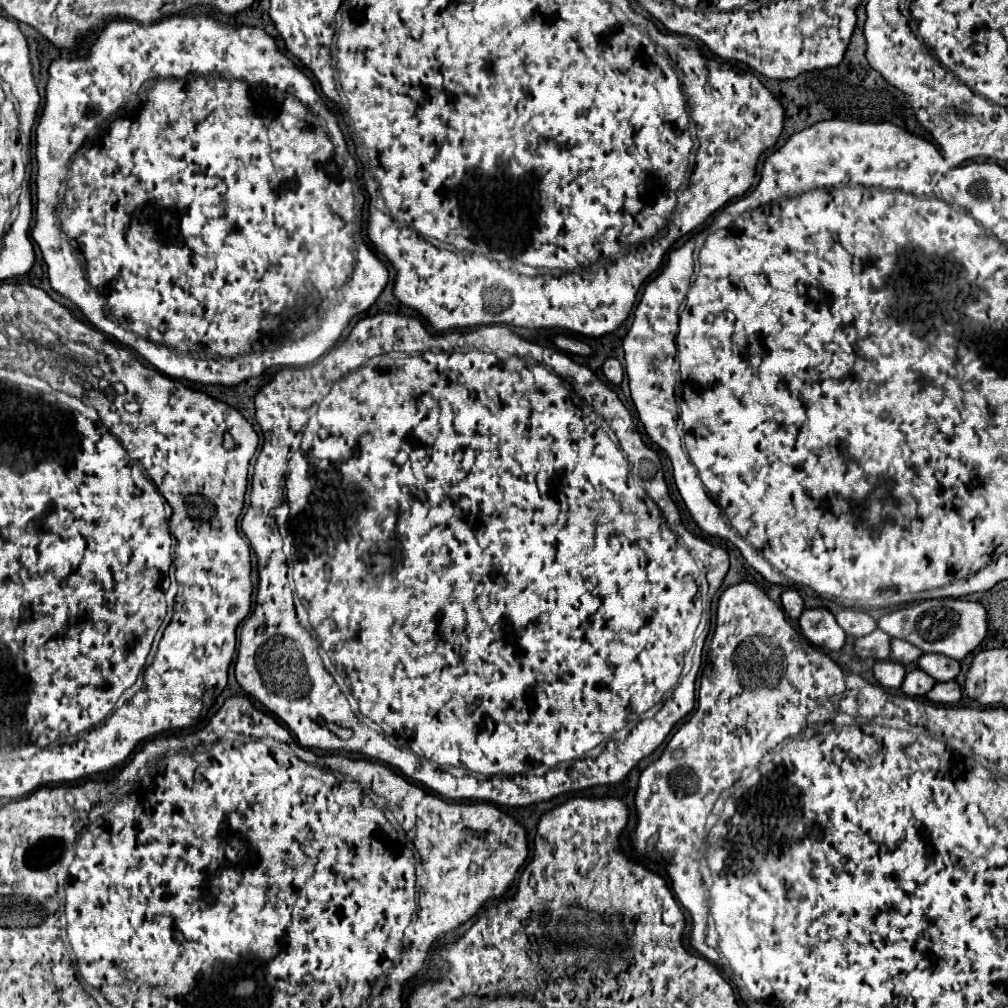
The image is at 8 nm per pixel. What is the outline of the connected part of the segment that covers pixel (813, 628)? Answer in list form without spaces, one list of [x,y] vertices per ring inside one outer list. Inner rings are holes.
[[[826,608],[806,610],[800,616],[800,628],[814,646],[826,652],[840,650],[846,644],[846,632],[842,632],[840,624]]]

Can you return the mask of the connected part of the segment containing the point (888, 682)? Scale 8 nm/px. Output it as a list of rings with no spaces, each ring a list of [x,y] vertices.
[[[878,660],[874,664],[874,678],[882,688],[898,690],[904,682],[904,676],[906,676],[906,668],[894,660]]]

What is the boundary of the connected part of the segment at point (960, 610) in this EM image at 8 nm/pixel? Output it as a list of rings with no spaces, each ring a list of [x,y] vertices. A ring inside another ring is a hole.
[[[942,598],[942,600],[922,600],[906,608],[894,610],[878,620],[878,628],[890,634],[892,638],[908,640],[924,652],[946,654],[956,660],[964,660],[988,632],[986,608],[980,602],[960,600],[960,598]]]

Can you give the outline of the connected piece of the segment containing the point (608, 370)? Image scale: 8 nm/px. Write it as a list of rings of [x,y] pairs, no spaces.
[[[608,358],[606,362],[604,362],[604,366],[602,366],[602,372],[604,372],[604,376],[606,376],[606,380],[610,382],[610,384],[620,384],[622,382],[622,374],[624,374],[624,370],[622,370],[622,364],[616,360],[616,358]]]

